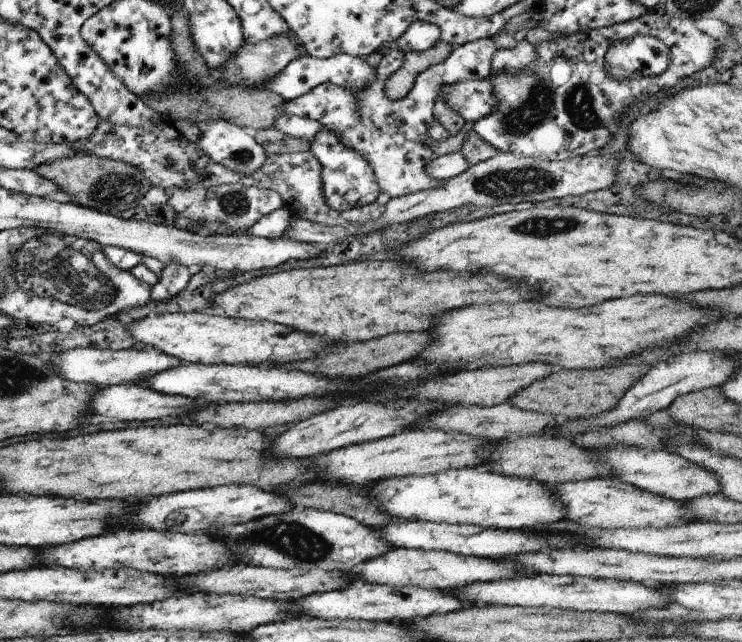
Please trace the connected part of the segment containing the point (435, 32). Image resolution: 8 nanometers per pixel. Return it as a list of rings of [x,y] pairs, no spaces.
[[[416,20],[398,38],[398,48],[404,54],[407,52],[422,52],[432,48],[441,39],[442,30],[436,24]]]

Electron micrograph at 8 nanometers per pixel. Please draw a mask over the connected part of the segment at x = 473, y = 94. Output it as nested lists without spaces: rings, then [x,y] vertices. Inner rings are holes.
[[[488,78],[465,80],[444,86],[439,92],[444,104],[460,114],[465,122],[476,122],[496,110],[498,98]]]

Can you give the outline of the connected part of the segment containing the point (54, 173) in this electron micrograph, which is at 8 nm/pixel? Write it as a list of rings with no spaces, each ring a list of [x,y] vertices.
[[[76,153],[70,157],[44,162],[35,171],[41,178],[50,180],[63,191],[64,201],[105,214],[116,215],[117,212],[138,206],[143,203],[145,194],[152,188],[152,182],[136,166],[93,155]]]

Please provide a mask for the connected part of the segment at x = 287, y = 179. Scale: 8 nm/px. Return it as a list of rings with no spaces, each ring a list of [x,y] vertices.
[[[295,151],[288,154],[266,154],[264,168],[260,168],[252,176],[239,175],[234,173],[226,166],[209,160],[204,169],[204,180],[202,184],[206,188],[218,186],[223,183],[240,182],[244,186],[255,186],[278,192],[284,200],[284,205],[288,207],[292,214],[298,218],[309,220],[318,224],[328,226],[350,226],[350,224],[364,224],[370,220],[376,220],[378,216],[384,214],[385,206],[373,202],[369,205],[359,206],[347,211],[332,210],[325,201],[321,181],[322,165],[320,161],[311,153],[311,151]]]

